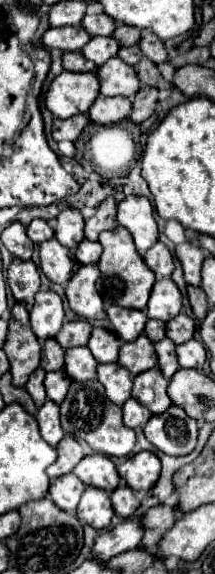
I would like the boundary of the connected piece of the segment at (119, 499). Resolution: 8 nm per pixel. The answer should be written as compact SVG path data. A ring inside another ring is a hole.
M124 483L110 493L110 499L112 499L112 507L114 507L116 515L120 515L124 519L132 517L140 507L140 497Z

